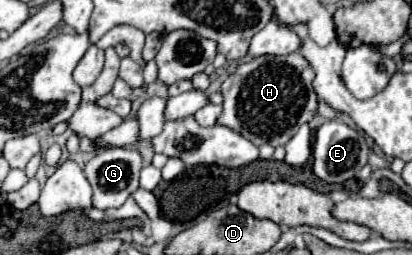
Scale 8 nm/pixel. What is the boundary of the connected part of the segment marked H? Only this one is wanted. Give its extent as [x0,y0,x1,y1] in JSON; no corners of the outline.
[218,53,318,147]

